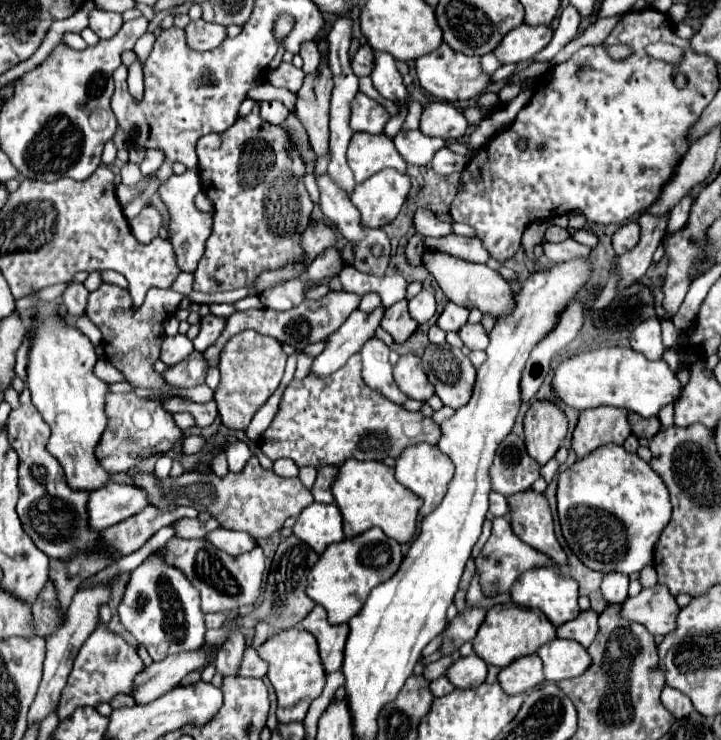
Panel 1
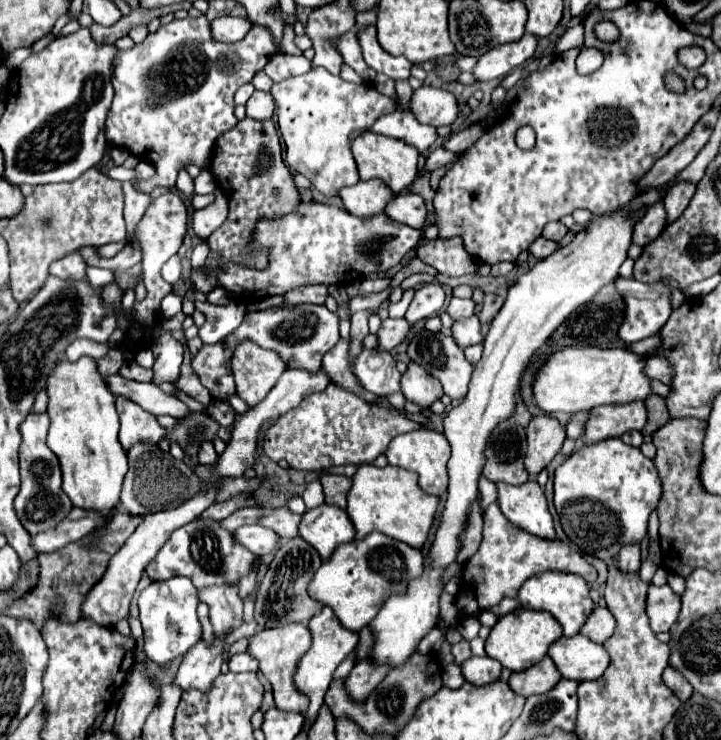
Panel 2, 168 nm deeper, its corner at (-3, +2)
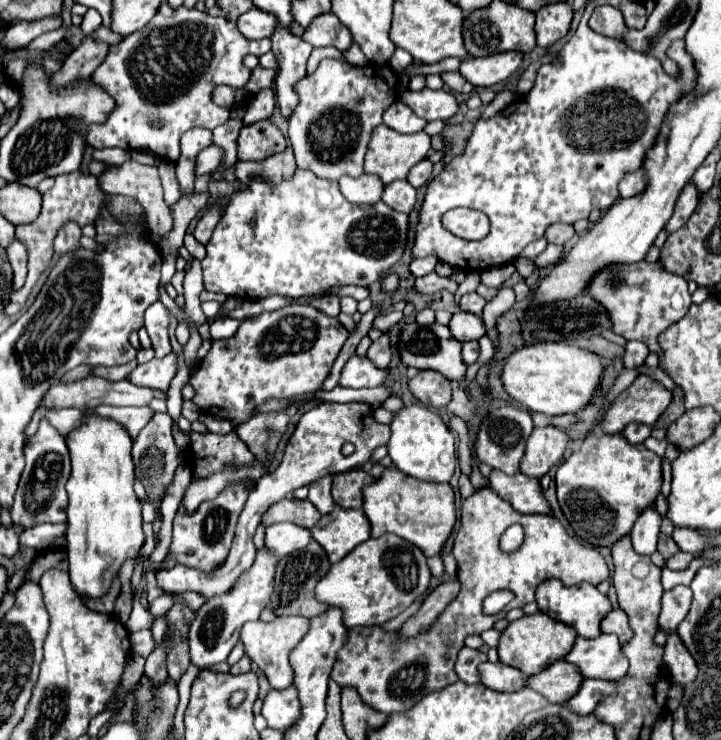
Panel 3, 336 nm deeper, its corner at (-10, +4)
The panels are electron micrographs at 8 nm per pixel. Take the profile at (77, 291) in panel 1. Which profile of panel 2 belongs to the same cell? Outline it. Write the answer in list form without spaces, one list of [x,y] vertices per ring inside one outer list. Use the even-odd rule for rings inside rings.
[[[79,251],[67,253],[49,265],[49,273],[57,277],[85,277],[85,261]]]

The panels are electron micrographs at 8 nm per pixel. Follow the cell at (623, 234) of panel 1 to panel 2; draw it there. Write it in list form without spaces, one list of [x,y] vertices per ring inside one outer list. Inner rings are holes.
[[[657,201],[655,205],[651,205],[647,209],[647,215],[635,225],[635,233],[633,233],[633,243],[637,245],[647,245],[653,239],[657,239],[663,229],[667,227],[667,213],[665,213],[665,205],[663,201]]]

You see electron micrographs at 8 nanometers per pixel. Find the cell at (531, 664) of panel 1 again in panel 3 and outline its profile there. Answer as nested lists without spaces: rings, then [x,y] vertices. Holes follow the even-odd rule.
[[[560,659],[548,665],[544,671],[526,677],[526,687],[544,695],[550,703],[564,703],[578,691],[580,681],[582,677],[578,669],[572,663]]]

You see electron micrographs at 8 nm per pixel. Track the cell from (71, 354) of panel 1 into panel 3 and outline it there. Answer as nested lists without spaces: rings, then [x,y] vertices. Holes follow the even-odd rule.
[[[84,409],[84,423],[64,437],[70,449],[72,473],[66,483],[70,497],[68,505],[68,535],[66,551],[70,561],[70,581],[78,595],[100,597],[108,591],[112,577],[118,573],[126,559],[134,559],[144,543],[142,533],[142,505],[134,493],[134,463],[132,463],[132,437],[114,419],[104,419],[94,413],[94,409]]]

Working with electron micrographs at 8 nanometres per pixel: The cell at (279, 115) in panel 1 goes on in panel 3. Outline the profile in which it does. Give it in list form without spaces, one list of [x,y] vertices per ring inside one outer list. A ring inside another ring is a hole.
[[[264,89],[264,91],[256,93],[250,99],[250,103],[248,103],[248,111],[246,111],[246,117],[244,117],[244,125],[250,125],[250,123],[262,121],[262,119],[270,119],[274,107],[276,107],[274,89]]]

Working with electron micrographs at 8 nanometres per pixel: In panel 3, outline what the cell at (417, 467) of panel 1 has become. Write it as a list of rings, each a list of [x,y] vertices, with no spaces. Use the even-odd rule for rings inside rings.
[[[422,405],[402,407],[390,423],[390,429],[392,437],[388,443],[388,453],[396,469],[422,481],[450,483],[456,469],[456,439],[436,411]]]

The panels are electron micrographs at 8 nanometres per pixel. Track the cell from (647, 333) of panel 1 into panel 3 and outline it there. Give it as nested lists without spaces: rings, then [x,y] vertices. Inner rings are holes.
[[[632,263],[632,265],[612,265],[600,271],[588,287],[588,293],[600,301],[614,323],[614,333],[626,337],[628,341],[636,339],[648,345],[650,352],[661,351],[656,339],[662,331],[666,331],[672,323],[686,315],[692,299],[688,291],[688,283],[674,273],[662,271],[658,263]]]

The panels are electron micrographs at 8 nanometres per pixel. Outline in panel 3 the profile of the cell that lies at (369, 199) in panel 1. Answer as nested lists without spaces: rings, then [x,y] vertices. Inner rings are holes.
[[[362,175],[358,179],[352,177],[342,177],[340,181],[340,191],[342,195],[356,205],[372,205],[382,199],[384,185],[380,183],[378,175]]]

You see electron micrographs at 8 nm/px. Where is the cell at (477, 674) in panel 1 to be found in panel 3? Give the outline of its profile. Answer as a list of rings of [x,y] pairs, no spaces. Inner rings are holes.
[[[482,663],[480,665],[480,681],[492,689],[492,691],[504,691],[504,693],[512,693],[512,691],[520,691],[524,687],[524,675],[514,669],[508,667],[504,663]]]

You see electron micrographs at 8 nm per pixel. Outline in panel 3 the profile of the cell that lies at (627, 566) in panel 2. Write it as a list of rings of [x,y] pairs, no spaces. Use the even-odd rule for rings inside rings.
[[[654,505],[644,509],[640,519],[636,521],[630,539],[632,539],[632,547],[638,555],[652,555],[656,551],[656,543],[658,543],[658,535],[660,535],[660,521],[662,517],[656,513]]]

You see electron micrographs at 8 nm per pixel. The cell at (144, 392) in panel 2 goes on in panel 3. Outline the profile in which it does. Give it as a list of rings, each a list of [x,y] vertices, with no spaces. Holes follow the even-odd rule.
[[[86,377],[82,381],[74,381],[74,383],[54,383],[48,393],[44,395],[42,405],[44,407],[54,407],[54,409],[64,409],[64,407],[76,407],[76,409],[84,409],[84,407],[98,407],[98,405],[134,405],[134,407],[144,407],[148,405],[152,399],[166,399],[168,395],[164,395],[162,391],[152,391],[150,387],[136,387],[134,383],[128,383],[128,379],[124,381],[108,381],[102,377]]]

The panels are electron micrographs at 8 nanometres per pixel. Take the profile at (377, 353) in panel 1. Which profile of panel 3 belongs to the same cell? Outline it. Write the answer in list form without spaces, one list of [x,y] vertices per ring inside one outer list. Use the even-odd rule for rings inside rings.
[[[352,355],[342,369],[340,383],[342,387],[362,389],[362,387],[380,387],[388,379],[388,369],[376,367],[366,355]]]

